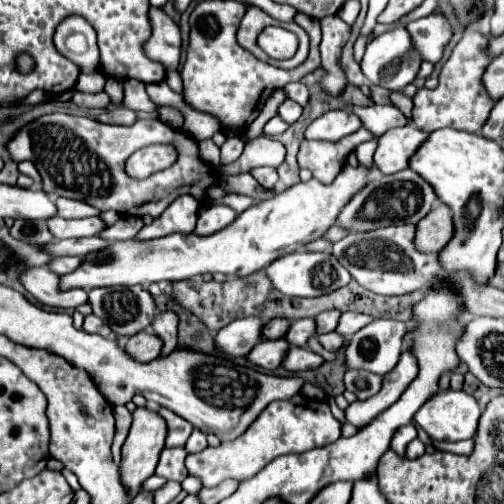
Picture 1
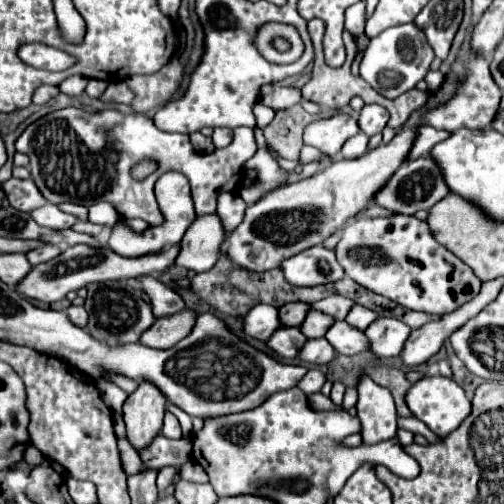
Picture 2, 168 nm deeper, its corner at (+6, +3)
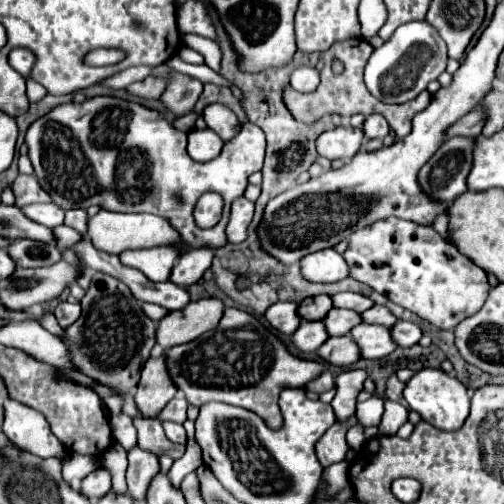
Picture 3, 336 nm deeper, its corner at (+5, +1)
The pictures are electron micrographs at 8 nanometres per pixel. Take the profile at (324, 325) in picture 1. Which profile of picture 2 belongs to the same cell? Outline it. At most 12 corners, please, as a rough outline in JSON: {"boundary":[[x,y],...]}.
{"boundary":[[327,296],[311,308],[345,320],[353,300]]}

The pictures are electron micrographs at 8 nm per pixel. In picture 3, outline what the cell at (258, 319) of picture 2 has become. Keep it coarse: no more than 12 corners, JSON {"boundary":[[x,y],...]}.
{"boundary":[[276,302],[266,318],[282,334],[302,324],[296,302]]}

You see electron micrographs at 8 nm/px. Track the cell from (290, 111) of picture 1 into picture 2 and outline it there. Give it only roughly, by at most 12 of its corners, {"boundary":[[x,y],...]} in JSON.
{"boundary":[[263,86],[259,102],[273,110],[301,100],[299,88]]}

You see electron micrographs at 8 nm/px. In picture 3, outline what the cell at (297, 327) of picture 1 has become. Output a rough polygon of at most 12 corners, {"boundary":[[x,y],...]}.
{"boundary":[[332,308],[324,318],[330,336],[344,336],[360,322],[358,312]]}

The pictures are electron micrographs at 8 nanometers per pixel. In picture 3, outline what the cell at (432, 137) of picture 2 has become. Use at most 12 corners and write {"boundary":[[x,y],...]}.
{"boundary":[[482,108],[468,112],[446,138],[452,136],[480,136],[486,122]]}

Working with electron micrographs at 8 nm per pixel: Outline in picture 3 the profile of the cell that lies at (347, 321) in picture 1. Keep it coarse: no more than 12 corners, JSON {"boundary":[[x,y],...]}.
{"boundary":[[380,304],[362,312],[368,324],[394,326],[398,318]]}

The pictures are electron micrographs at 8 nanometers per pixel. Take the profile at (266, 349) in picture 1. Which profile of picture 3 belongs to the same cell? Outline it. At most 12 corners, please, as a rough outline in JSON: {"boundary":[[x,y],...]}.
{"boundary":[[322,320],[302,322],[292,334],[302,352],[318,350],[330,336]]}

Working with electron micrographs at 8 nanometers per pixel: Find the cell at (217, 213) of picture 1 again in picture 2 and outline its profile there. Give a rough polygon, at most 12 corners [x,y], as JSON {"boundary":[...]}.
{"boundary":[[217,212],[197,216],[175,266],[211,270],[225,236]]}

